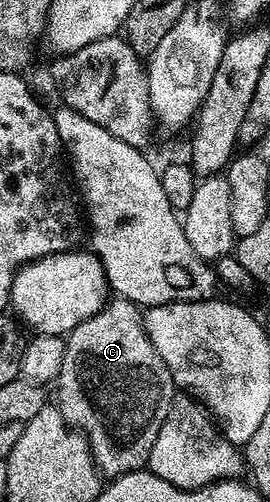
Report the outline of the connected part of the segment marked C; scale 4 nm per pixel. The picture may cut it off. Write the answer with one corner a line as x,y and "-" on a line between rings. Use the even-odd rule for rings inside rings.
111,299
65,337
57,408
65,423
86,437
95,466
107,479
146,466
153,443
157,443
157,431
161,431
171,400
177,396
169,367
157,355
143,319
134,302

